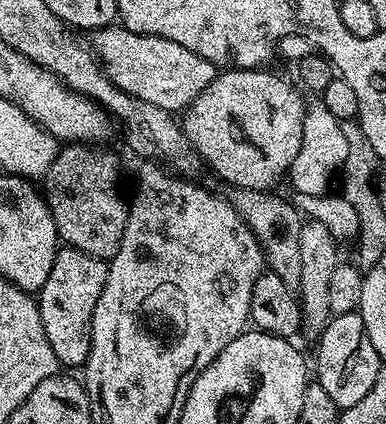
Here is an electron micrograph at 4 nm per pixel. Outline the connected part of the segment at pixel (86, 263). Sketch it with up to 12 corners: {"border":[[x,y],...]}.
{"border":[[64,246],[38,292],[61,367],[90,356],[108,262]]}

